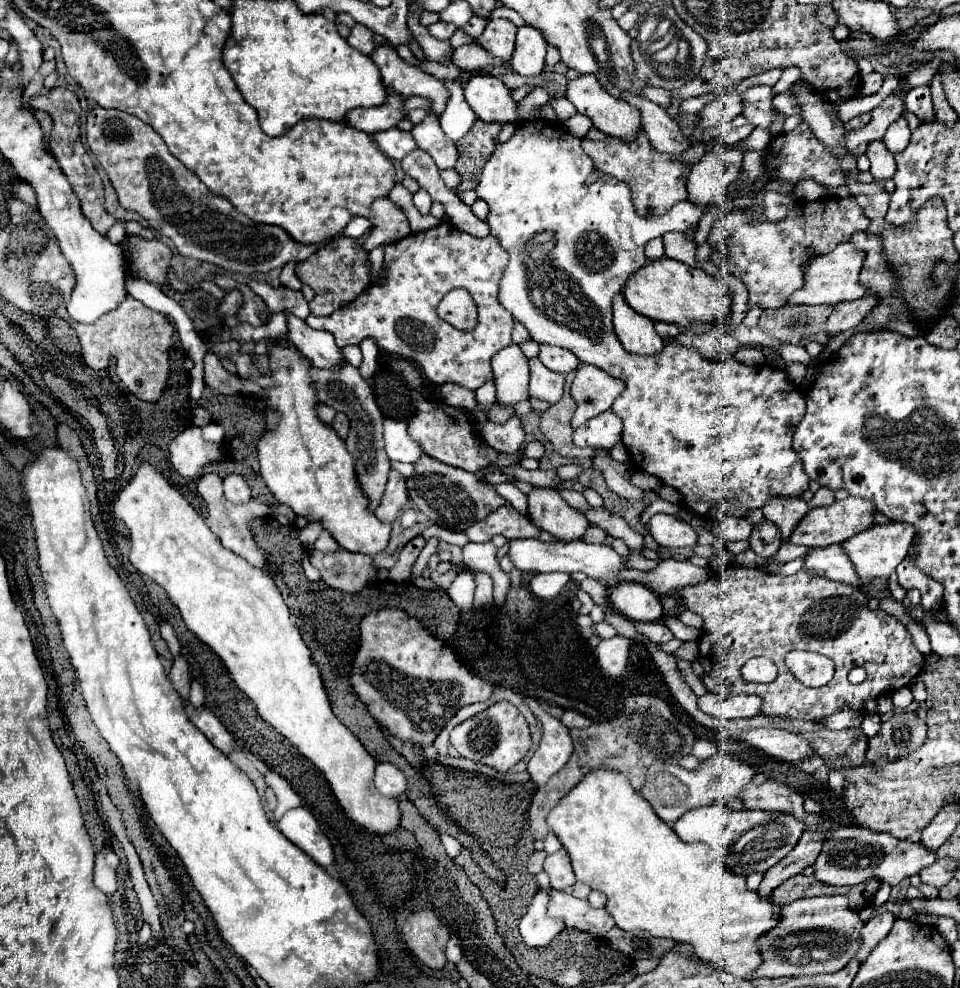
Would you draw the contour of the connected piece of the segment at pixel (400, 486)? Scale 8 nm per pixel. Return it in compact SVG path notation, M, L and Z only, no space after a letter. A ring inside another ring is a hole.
M391 471L385 493L383 493L383 499L381 499L379 507L375 509L375 517L383 523L393 523L399 517L405 503L407 503L405 477L399 475L397 471Z

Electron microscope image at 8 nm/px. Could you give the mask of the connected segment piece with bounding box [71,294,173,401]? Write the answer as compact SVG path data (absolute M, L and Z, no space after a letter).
M127 297L115 311L105 313L97 319L97 325L81 325L71 321L71 327L77 331L83 359L91 369L107 369L111 359L119 363L119 375L129 375L129 391L143 401L157 401L163 393L169 373L167 351L173 343L173 327L165 315L145 307L141 301Z

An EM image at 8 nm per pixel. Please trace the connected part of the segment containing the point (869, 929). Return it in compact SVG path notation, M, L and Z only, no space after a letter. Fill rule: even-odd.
M883 911L883 913L871 917L871 919L865 923L865 927L861 929L863 947L861 947L861 951L857 953L857 959L859 959L859 961L865 961L867 955L871 953L871 949L873 949L881 939L887 937L887 933L889 933L891 927L893 927L893 921L895 921L895 915L893 915L891 911Z

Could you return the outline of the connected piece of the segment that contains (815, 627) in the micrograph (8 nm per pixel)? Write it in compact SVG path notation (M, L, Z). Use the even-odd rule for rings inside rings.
M731 565L703 583L677 589L677 593L685 599L687 609L691 609L703 619L703 633L699 637L699 663L704 668L701 679L707 691L713 691L719 695L739 695L739 693L757 695L763 701L765 715L793 717L801 721L819 721L845 707L851 711L863 713L865 701L877 699L881 693L893 691L895 683L897 683L897 689L903 685L909 685L911 679L923 669L923 655L915 649L901 621L897 621L893 615L889 617L889 613L881 609L869 611L865 591L857 589L855 585L847 585L847 583L839 583L839 581L831 581L823 577L813 577L811 573L805 573L805 571L799 571L791 577L781 577L775 573L767 573L763 569ZM795 649L813 651L813 653L831 657L835 661L835 677L825 687L817 687L817 689L805 687L785 667L785 655ZM759 655L769 657L779 667L777 679L767 685L749 683L741 677L741 667L751 657L759 657ZM853 667L863 667L867 671L867 679L861 685L851 685L847 681L847 673Z

